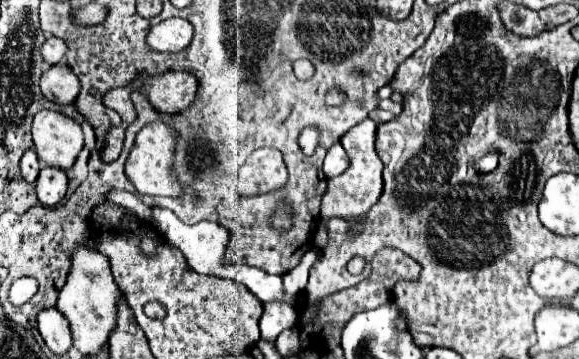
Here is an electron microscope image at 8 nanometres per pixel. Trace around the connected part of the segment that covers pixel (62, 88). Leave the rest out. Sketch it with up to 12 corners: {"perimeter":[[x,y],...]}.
{"perimeter":[[67,64],[43,72],[41,92],[55,104],[71,104],[81,84]]}

